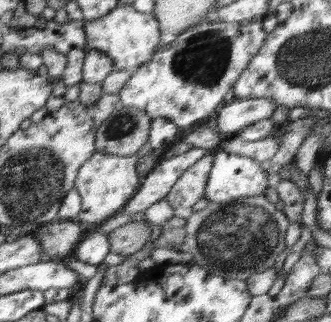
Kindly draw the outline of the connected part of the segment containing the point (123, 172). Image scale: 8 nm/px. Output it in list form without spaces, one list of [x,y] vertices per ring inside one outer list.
[[[98,150],[95,156],[91,155],[91,160],[87,159],[87,164],[83,163],[83,172],[78,172],[79,184],[75,188],[81,195],[81,208],[76,221],[87,224],[99,224],[113,218],[134,198],[135,188],[142,186],[139,182],[139,176],[135,174],[135,164],[138,164],[135,158],[137,153],[131,156],[119,156],[103,154]]]

